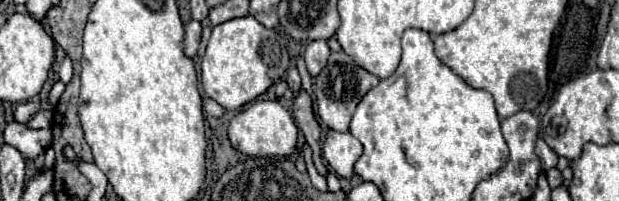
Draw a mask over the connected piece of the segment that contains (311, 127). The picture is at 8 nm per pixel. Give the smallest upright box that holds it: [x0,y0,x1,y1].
[293,57,327,177]

